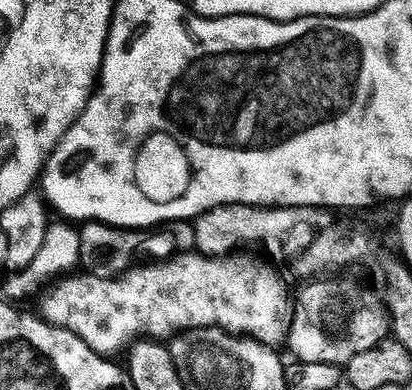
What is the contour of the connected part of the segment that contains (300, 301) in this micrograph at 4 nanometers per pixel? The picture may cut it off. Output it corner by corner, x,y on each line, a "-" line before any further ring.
355,266
347,274
339,274
339,282
323,282
316,276
298,291
289,335
289,347
298,361
346,364
357,352
376,346
375,334
383,330
383,306
379,306
375,290
359,286
355,278
375,278
375,270

